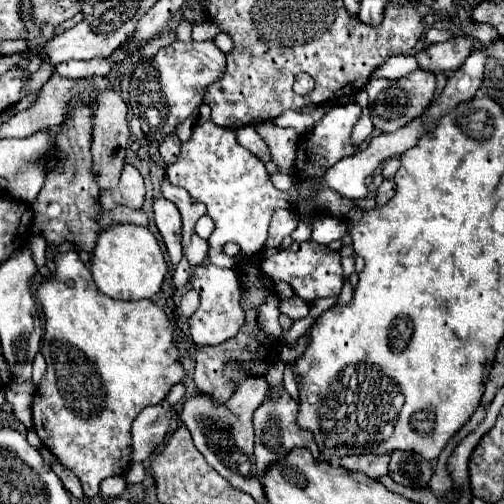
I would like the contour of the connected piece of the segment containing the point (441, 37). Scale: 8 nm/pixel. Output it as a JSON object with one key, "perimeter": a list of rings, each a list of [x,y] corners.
{"perimeter":[[[430,28],[425,34],[425,41],[428,44],[435,44],[444,42],[452,37],[452,33],[446,32],[446,29],[438,30],[436,28]]]}

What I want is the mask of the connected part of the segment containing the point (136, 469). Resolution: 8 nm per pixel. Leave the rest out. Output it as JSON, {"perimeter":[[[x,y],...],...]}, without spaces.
{"perimeter":[[[132,463],[127,469],[125,480],[128,484],[137,484],[137,482],[143,482],[145,475],[146,471],[142,463]]]}

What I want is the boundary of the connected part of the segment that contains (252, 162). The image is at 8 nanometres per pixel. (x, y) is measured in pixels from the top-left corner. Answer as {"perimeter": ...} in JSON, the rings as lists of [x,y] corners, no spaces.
{"perimeter":[[[211,120],[197,126],[193,136],[181,144],[177,162],[165,168],[165,178],[169,184],[185,188],[195,202],[203,202],[207,206],[207,216],[215,222],[215,232],[209,236],[211,254],[219,254],[227,242],[239,244],[239,248],[249,256],[261,252],[273,210],[297,208],[295,188],[279,192],[271,184],[265,166],[237,142],[235,130],[221,128]]]}

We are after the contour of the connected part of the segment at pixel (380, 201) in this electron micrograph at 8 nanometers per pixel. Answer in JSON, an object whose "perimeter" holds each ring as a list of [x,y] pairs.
{"perimeter":[[[385,180],[377,188],[377,206],[385,206],[393,196],[395,196],[395,182],[393,180]]]}

